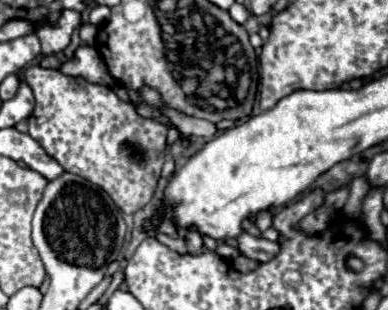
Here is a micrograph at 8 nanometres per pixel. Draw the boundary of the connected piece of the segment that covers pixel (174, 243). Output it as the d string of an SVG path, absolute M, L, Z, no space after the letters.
M158 232L155 235L155 238L159 240L162 244L165 244L172 250L178 252L179 254L183 255L187 253L187 246L186 246L186 241L184 238L172 238L164 233Z

